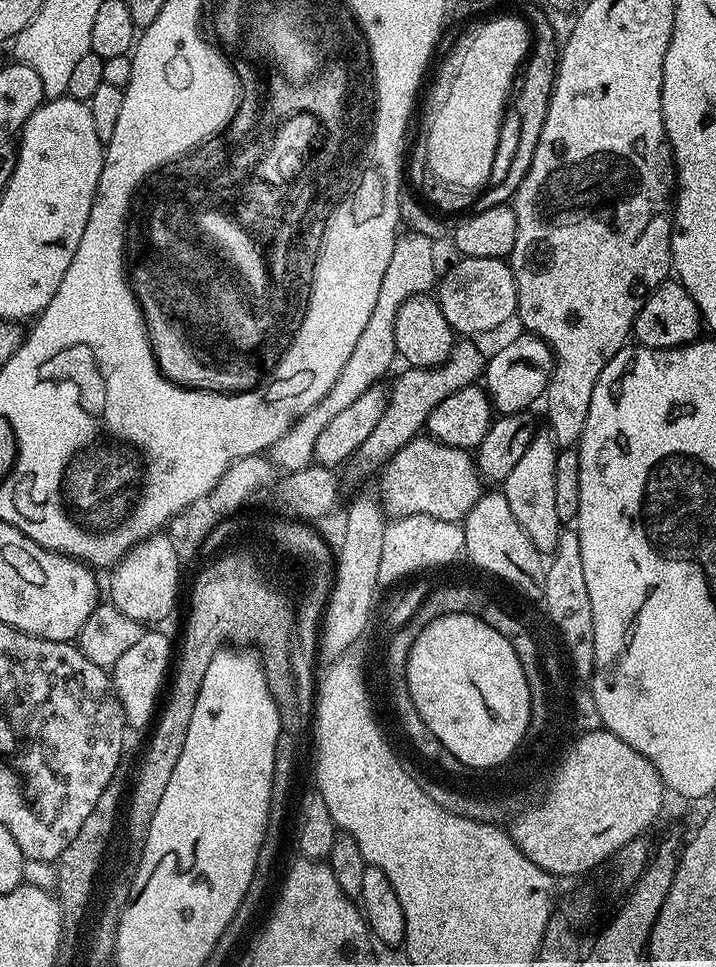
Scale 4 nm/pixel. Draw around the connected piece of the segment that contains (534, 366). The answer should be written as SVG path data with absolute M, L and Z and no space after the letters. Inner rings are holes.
M519 334L509 344L504 344L493 356L487 357L482 373L482 387L492 402L493 409L501 416L531 409L536 399L543 397L548 390L548 379L552 376L552 351L542 339L531 334Z

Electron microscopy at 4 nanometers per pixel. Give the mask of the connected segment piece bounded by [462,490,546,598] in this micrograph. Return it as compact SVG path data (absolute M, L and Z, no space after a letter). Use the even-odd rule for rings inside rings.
M485 491L464 517L462 527L464 551L467 559L472 559L474 567L513 584L518 591L525 592L528 596L543 597L545 557L536 549L534 542L526 538L526 530L518 526L514 514L510 511L510 502L506 502L503 491Z

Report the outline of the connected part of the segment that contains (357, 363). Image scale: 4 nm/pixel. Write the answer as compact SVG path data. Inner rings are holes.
M405 231L397 235L394 242L394 254L390 254L390 266L386 266L386 274L382 278L382 286L378 290L378 299L374 301L374 311L370 313L370 319L366 321L366 327L358 338L358 346L354 346L354 354L346 358L346 366L342 366L342 374L326 390L326 394L302 418L298 418L278 438L270 449L270 459L277 469L285 473L301 472L313 467L314 442L318 442L318 434L332 421L333 418L346 406L351 406L357 398L362 398L370 386L379 383L392 368L392 363L397 363L396 343L394 342L394 318L398 318L398 310L402 302L406 302L411 296L428 294L437 287L438 270L436 272L436 248L433 240L424 234L413 231Z

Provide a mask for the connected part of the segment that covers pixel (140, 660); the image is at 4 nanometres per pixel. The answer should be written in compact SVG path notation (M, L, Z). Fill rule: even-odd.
M145 630L142 638L138 638L138 642L134 642L134 646L130 646L130 650L126 650L126 654L122 654L110 669L112 691L120 701L124 719L131 727L133 724L136 728L147 729L153 723L158 712L158 701L170 672L170 661L174 656L174 644L168 641L167 634L152 631L156 630Z

